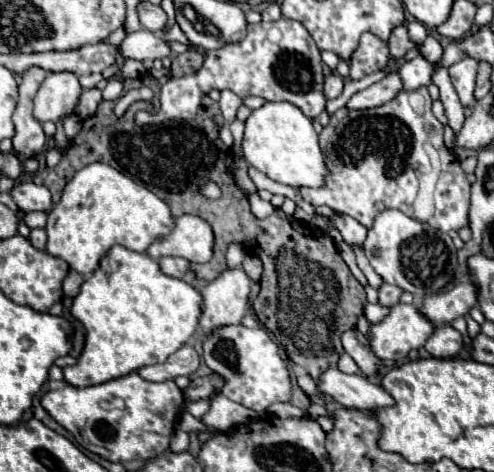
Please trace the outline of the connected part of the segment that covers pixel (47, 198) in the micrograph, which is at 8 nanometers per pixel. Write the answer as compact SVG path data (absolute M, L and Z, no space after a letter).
M17 182L11 188L11 196L15 200L15 204L21 210L51 210L51 194L45 186L39 186L35 182Z

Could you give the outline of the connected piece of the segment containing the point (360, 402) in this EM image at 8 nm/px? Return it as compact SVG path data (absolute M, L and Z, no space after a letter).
M327 368L315 380L317 390L337 404L355 410L373 410L391 406L393 398L379 386L359 374L345 374L339 368Z

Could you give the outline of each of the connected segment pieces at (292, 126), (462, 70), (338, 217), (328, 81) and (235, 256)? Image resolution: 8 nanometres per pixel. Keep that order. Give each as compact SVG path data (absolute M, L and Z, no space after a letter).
M265 102L245 120L245 136L241 142L243 156L249 166L267 174L271 180L287 186L323 186L327 168L319 148L317 132L311 120L291 102Z
M463 58L463 62L457 62L455 66L449 66L451 82L461 98L463 106L473 106L473 88L475 88L475 76L477 76L477 60Z
M335 214L329 222L341 232L341 236L343 236L343 240L347 244L353 244L353 246L361 246L363 244L367 228L361 222L355 222L355 218L351 218L347 214Z
M331 72L329 76L325 76L325 98L327 100L341 96L341 90L343 90L343 78L337 72Z
M231 244L229 250L227 250L227 266L229 266L229 268L241 266L241 262L243 262L245 256L247 256L247 254L245 254L245 248L243 248L241 244Z

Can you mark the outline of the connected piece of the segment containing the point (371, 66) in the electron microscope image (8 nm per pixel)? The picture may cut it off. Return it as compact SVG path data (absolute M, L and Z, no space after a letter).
M363 34L359 40L359 46L355 48L355 54L351 54L349 66L351 66L351 80L359 80L367 74L379 72L387 66L391 60L389 44L381 38L375 38L375 34Z

